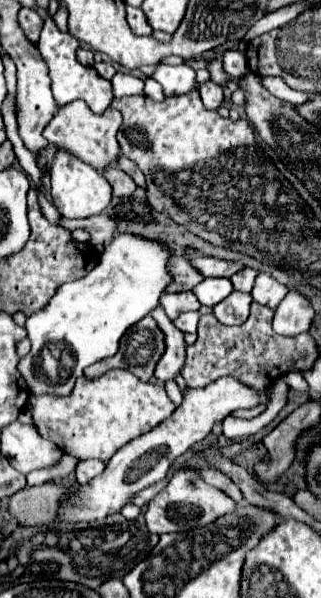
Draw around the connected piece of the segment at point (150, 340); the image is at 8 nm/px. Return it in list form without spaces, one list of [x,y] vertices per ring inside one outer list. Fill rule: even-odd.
[[[146,315],[134,327],[130,327],[122,341],[120,349],[114,357],[98,361],[86,369],[88,377],[100,377],[110,369],[126,369],[140,377],[142,381],[150,381],[154,375],[154,367],[164,353],[164,337],[154,319]]]

